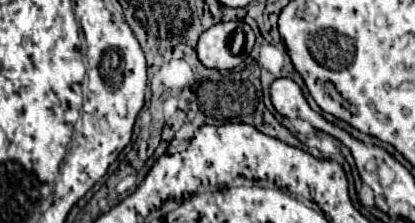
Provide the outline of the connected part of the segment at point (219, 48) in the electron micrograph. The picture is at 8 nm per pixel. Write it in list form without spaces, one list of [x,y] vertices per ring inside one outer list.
[[[219,22],[205,30],[197,44],[199,60],[207,68],[231,70],[245,62],[255,44],[255,34],[249,24],[235,22]]]

